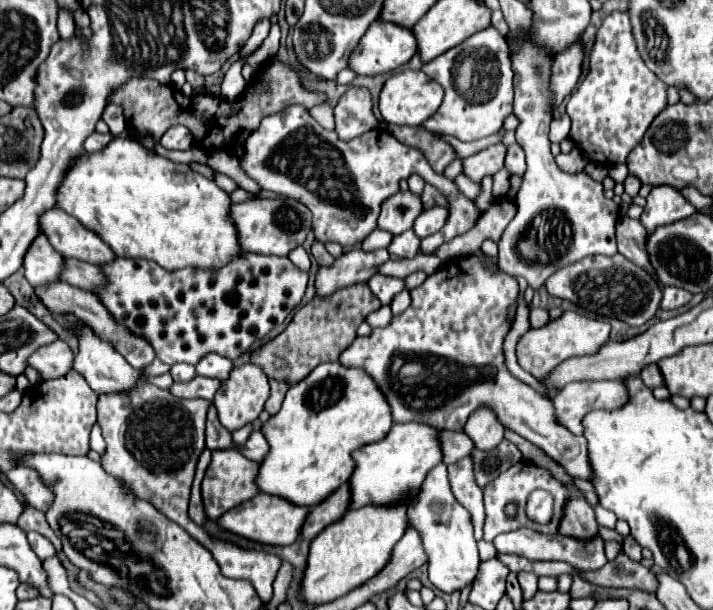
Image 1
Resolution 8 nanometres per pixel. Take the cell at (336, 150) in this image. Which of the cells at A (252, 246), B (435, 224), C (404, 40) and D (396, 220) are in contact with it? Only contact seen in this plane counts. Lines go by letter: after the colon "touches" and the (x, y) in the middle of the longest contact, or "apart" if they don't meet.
A: touches (299, 202)
B: touches (441, 227)
C: apart
D: touches (380, 207)

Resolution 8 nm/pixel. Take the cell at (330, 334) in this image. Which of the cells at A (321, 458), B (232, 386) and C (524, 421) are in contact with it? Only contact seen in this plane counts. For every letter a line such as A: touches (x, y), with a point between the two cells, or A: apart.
A: touches (299, 381)
B: touches (267, 378)
C: touches (346, 348)

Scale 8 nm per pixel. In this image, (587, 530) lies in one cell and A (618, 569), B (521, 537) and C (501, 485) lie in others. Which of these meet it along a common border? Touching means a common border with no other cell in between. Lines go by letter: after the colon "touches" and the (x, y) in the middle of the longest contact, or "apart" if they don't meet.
A: apart
B: touches (576, 538)
C: touches (564, 512)

